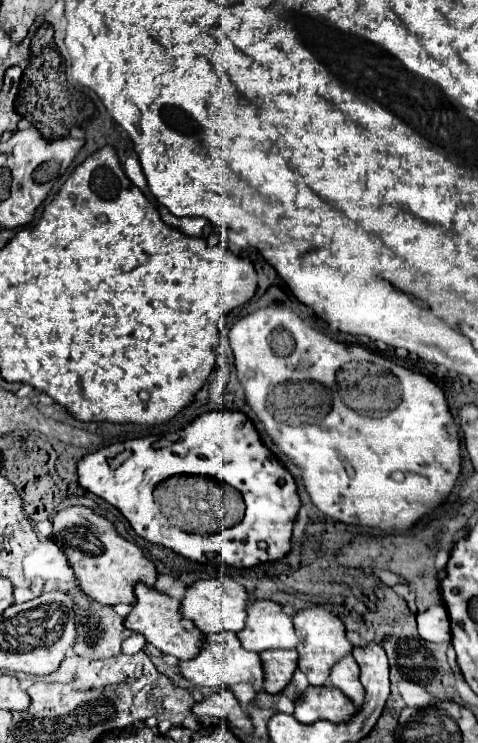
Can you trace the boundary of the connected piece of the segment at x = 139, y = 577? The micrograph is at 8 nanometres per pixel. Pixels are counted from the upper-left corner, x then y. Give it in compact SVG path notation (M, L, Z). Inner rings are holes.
M76 504L58 510L52 518L52 540L64 550L72 570L76 572L80 590L100 604L134 604L136 582L144 582L148 586L154 586L156 582L158 574L154 562L148 560L138 546L118 536L106 518L98 516L86 506Z

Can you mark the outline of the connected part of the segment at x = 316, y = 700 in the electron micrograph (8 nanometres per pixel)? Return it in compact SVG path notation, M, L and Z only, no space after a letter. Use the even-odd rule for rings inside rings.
M308 686L302 692L302 698L296 700L294 718L306 724L316 720L344 722L344 720L350 720L354 712L356 712L356 706L338 688Z

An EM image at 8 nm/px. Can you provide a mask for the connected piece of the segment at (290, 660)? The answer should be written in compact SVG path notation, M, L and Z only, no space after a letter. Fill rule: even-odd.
M268 650L260 652L264 668L264 692L280 694L288 686L288 678L298 668L296 650Z

